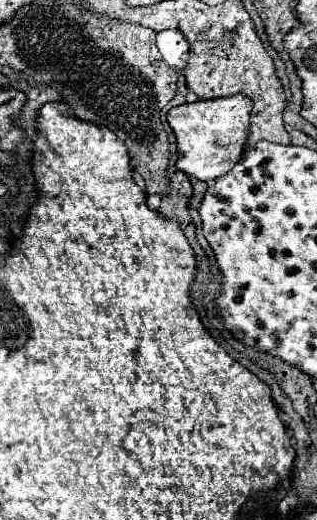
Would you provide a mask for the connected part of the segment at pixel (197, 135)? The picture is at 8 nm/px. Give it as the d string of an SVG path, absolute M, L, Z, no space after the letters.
M243 94L231 98L197 100L193 104L181 104L171 108L167 114L167 122L177 136L177 168L187 176L203 182L211 182L227 174L243 156L245 142L249 138L249 114L251 100Z

